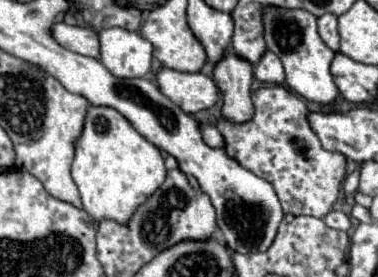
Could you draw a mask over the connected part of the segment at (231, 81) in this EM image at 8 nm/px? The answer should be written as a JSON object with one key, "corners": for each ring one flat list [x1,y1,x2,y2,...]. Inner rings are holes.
{"corners":[[231,49,225,51,223,59,215,63,213,81,217,83,223,95,223,117,243,123,253,117,251,103,251,83,253,83,253,65,235,55]]}

